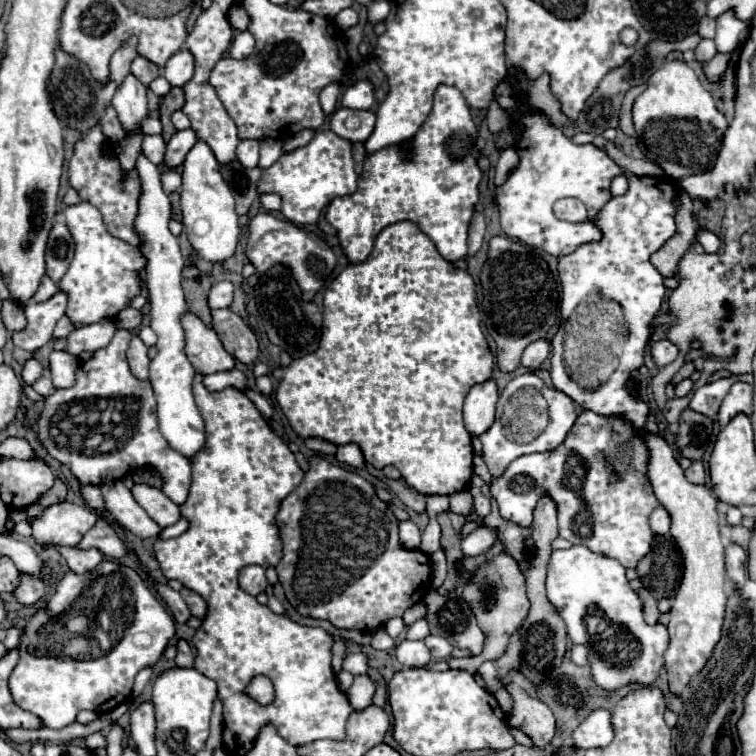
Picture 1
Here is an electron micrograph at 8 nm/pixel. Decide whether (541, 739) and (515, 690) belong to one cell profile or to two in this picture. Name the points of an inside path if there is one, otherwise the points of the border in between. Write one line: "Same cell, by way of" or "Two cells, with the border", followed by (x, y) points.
Same cell, by way of (530, 715)

